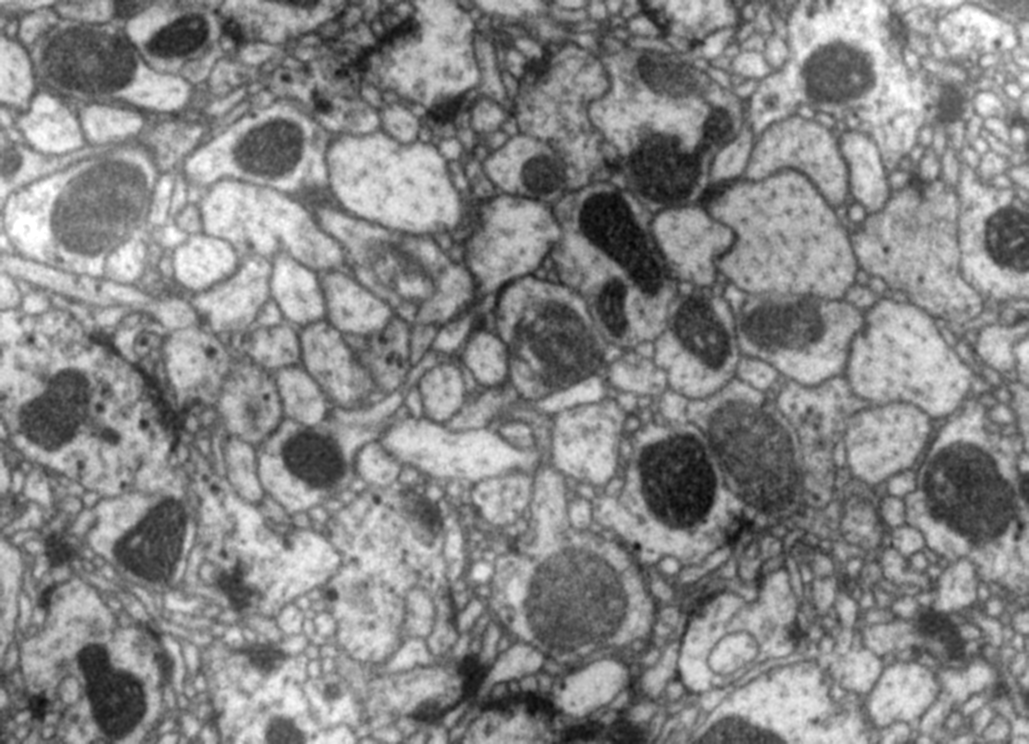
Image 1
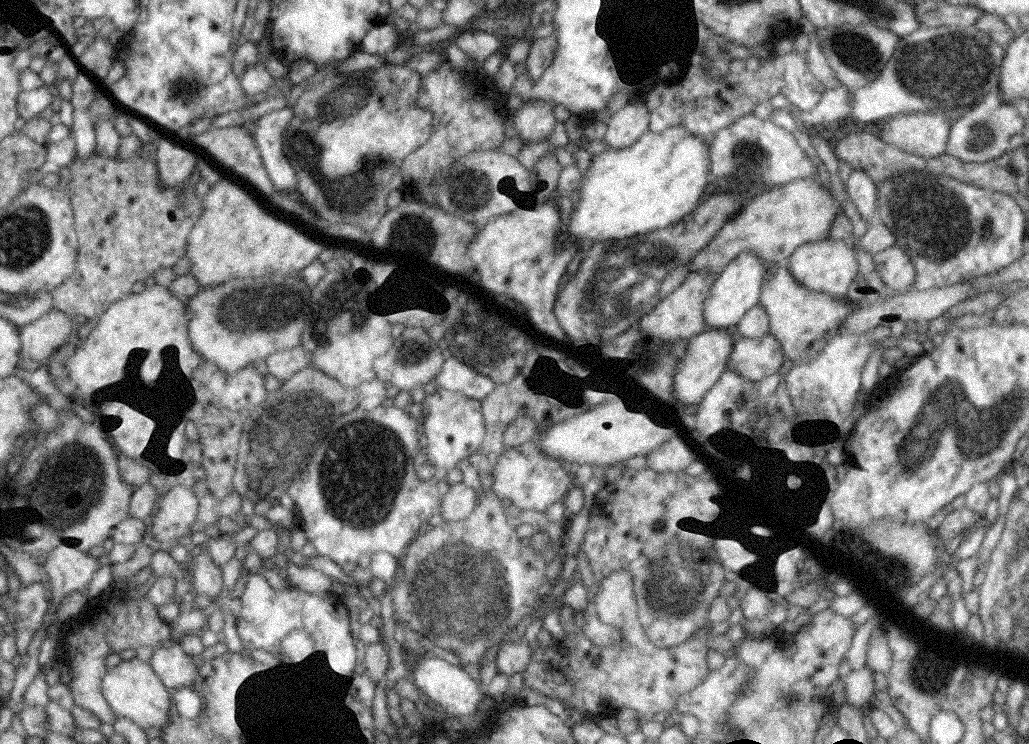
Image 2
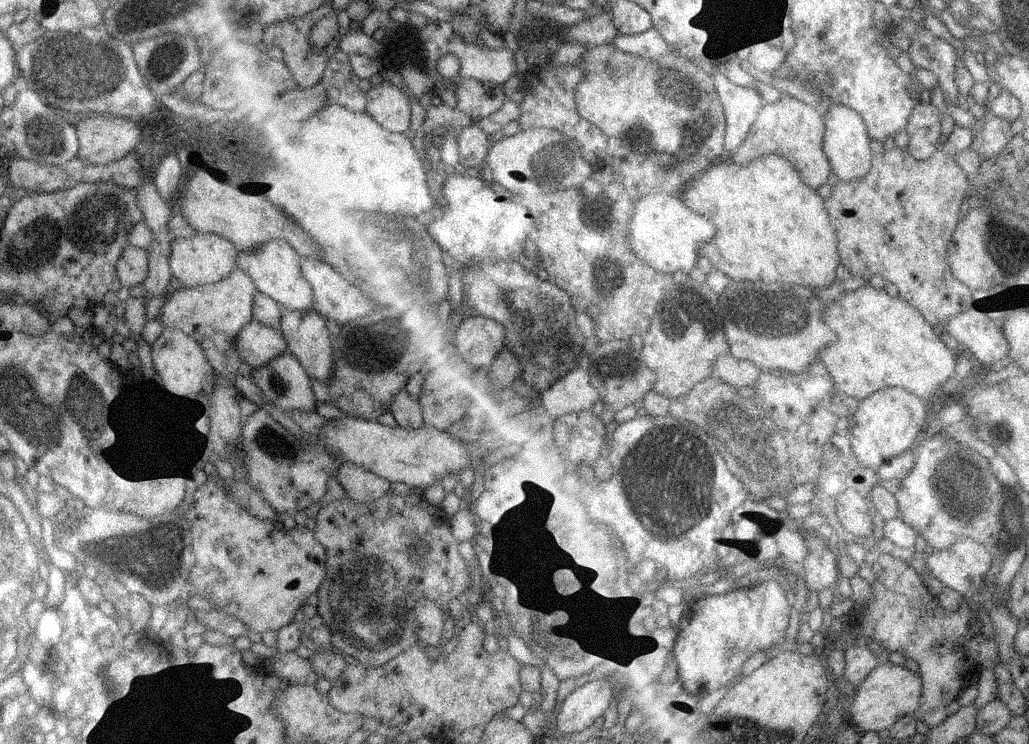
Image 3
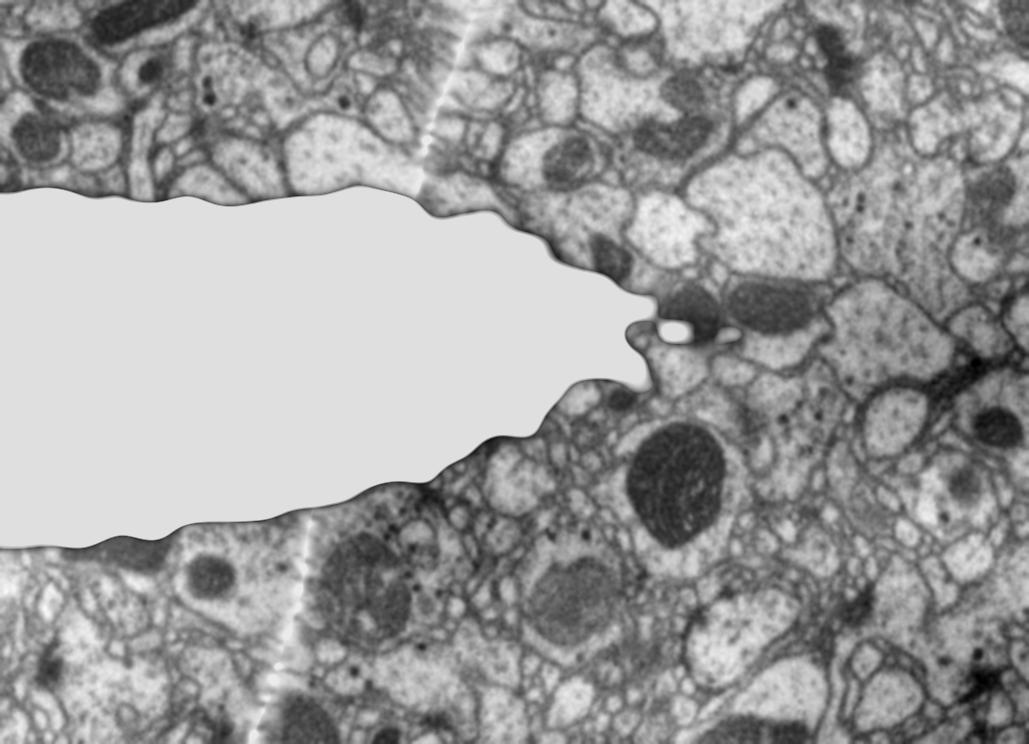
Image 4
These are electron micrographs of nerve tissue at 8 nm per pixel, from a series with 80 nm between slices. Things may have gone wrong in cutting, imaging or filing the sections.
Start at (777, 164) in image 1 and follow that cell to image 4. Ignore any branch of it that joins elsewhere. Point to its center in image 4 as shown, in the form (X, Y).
(792, 122)

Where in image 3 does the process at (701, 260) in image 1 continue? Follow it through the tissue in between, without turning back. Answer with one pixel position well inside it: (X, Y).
(664, 234)

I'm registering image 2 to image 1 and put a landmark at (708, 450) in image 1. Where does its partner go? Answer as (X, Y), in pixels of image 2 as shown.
(328, 438)

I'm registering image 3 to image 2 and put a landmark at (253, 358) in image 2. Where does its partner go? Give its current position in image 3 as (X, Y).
(779, 364)

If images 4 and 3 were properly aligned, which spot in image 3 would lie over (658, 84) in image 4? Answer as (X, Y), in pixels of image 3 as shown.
(651, 86)

